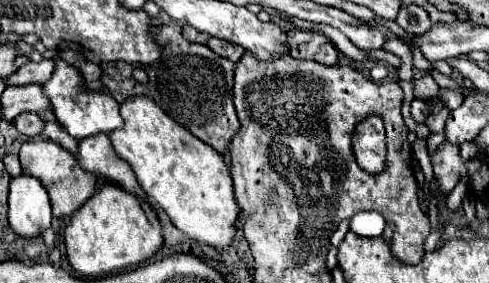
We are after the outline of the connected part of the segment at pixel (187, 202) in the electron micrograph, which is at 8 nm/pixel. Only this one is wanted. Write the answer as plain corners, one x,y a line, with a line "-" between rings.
146,96
128,98
120,106
120,116
124,118
124,126
114,130
110,140
118,156
132,166
142,190
158,202
172,224
190,240
220,248
230,246
240,206
236,204
232,178
222,154
196,140
196,136
166,116

